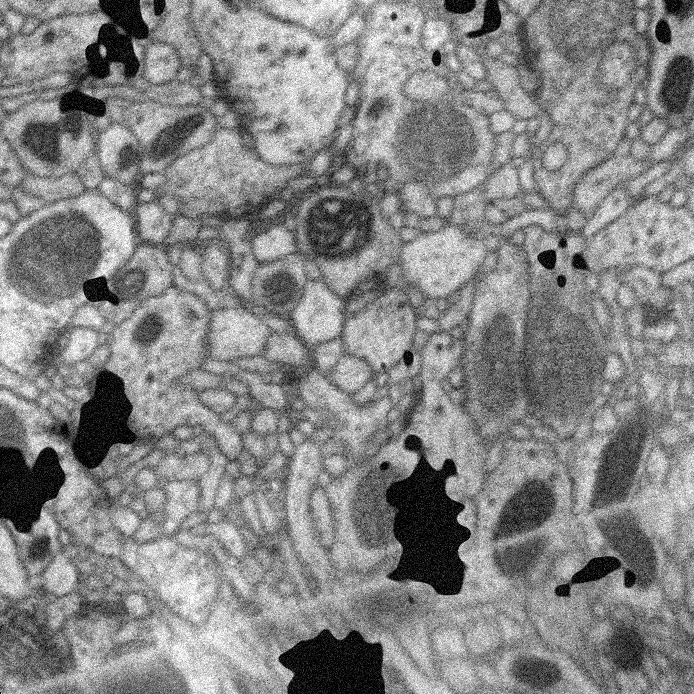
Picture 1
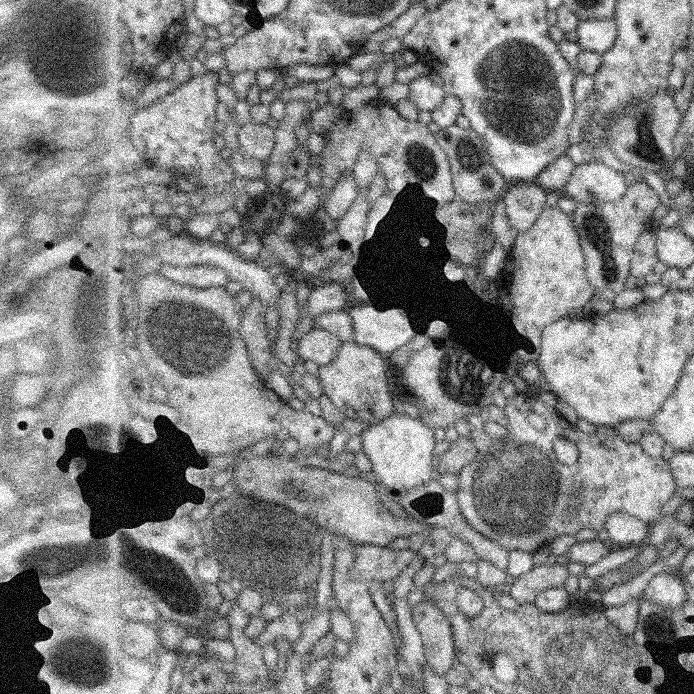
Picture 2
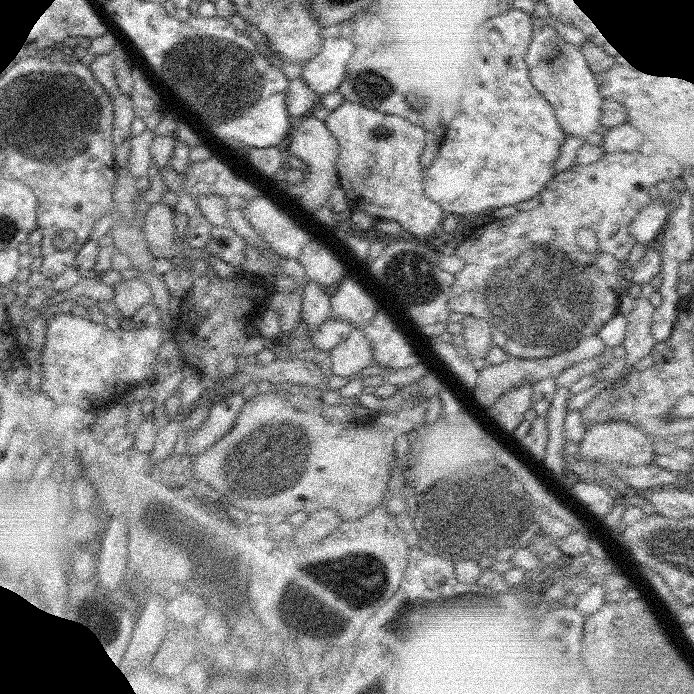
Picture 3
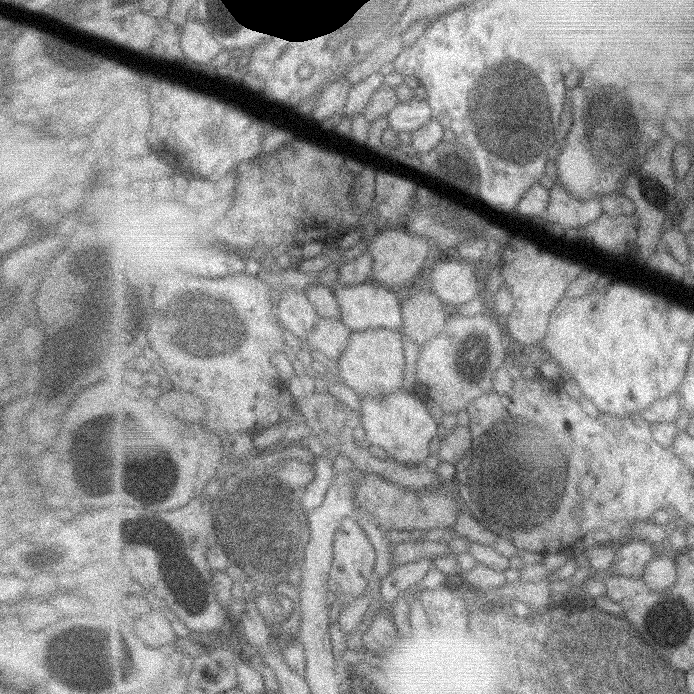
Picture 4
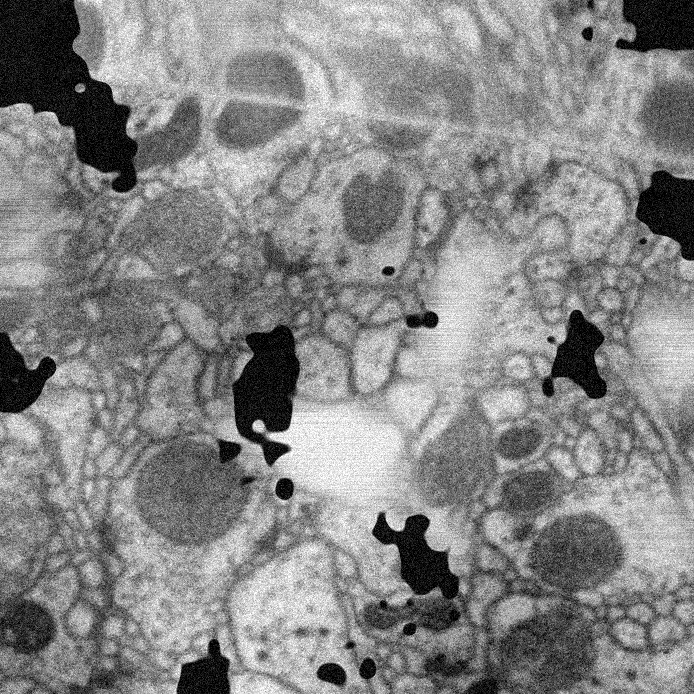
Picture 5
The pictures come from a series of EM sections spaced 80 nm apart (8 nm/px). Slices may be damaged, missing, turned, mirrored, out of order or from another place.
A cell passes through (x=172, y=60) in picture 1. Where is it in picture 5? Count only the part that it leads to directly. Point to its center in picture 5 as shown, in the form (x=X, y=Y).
(x=414, y=693)

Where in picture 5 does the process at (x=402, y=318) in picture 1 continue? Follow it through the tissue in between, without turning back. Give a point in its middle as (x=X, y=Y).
(x=321, y=372)

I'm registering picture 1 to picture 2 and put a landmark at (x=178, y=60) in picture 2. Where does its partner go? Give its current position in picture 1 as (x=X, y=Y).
(x=123, y=593)

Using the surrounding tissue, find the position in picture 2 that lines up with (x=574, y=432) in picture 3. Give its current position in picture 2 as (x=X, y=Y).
(x=425, y=589)

